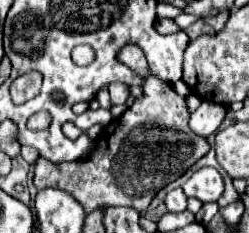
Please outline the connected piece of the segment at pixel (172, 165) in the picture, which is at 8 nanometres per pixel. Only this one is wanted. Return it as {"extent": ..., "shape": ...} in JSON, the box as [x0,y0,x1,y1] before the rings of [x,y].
{"extent":[33,76,211,212],"shape":[[[149,76],[143,92],[143,98],[137,98],[131,108],[101,130],[87,158],[61,164],[39,158],[33,170],[35,188],[51,186],[67,190],[85,204],[87,212],[93,212],[97,206],[127,206],[137,212],[147,210],[153,196],[203,158],[211,146],[187,126],[189,112],[185,98],[175,94],[171,84]]]}

